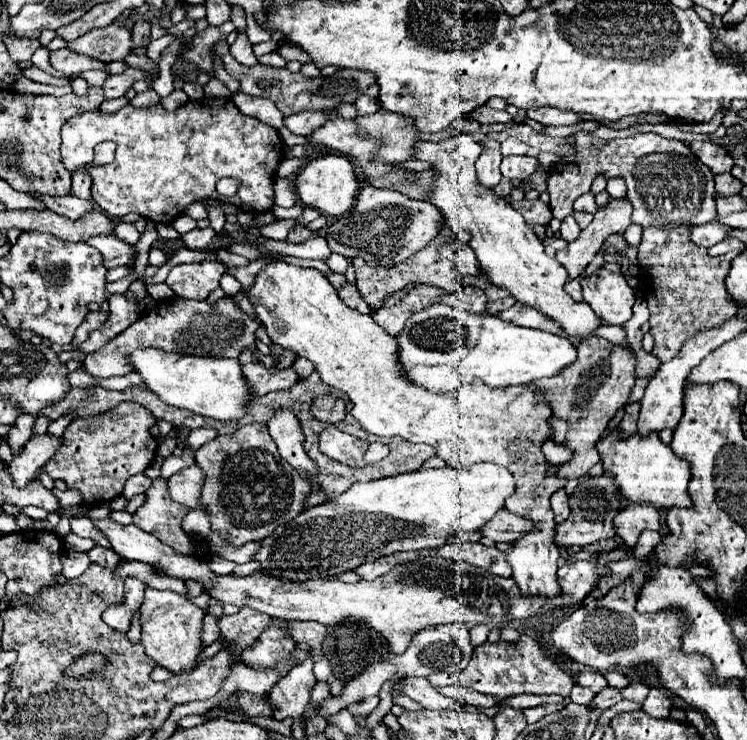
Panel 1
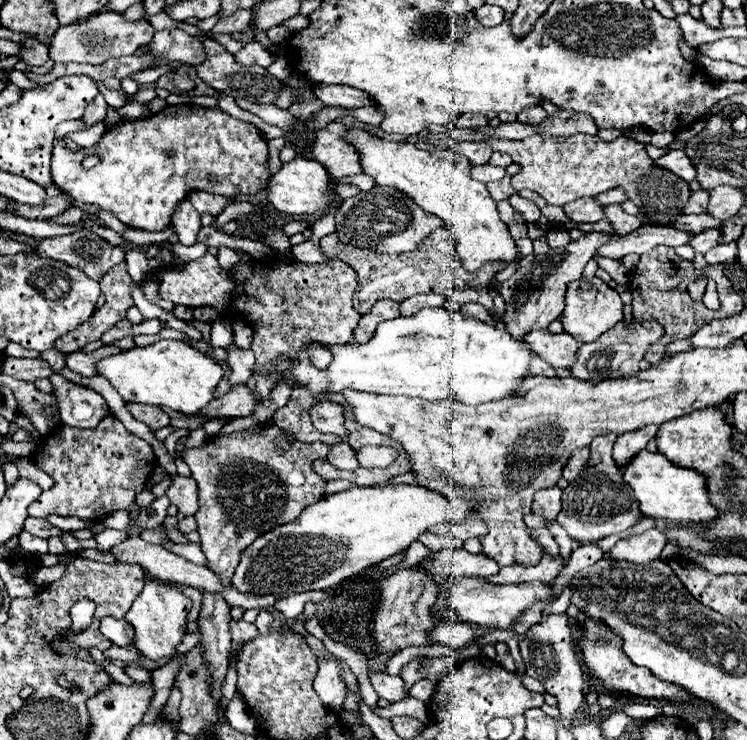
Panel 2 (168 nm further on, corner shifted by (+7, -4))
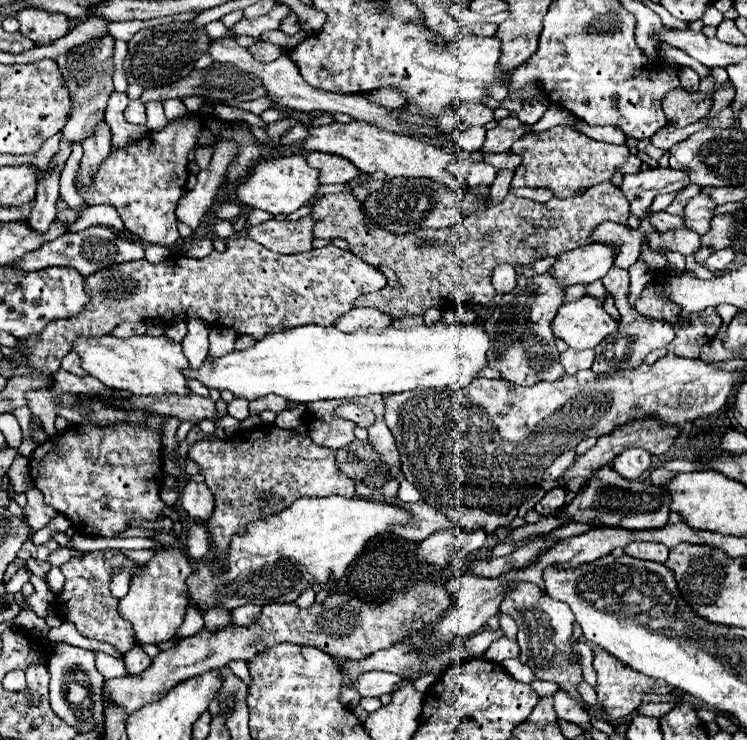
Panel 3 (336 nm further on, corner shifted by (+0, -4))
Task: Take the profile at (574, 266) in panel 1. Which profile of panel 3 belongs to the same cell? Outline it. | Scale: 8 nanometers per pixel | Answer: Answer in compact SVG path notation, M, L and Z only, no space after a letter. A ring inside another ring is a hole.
M554 272L534 276L518 274L516 288L502 296L500 304L484 324L492 342L490 352L494 352L494 364L490 364L490 368L496 368L504 380L522 386L532 386L540 380L558 380L564 374L564 368L554 346L552 320L564 302L564 296L566 288L554 278Z

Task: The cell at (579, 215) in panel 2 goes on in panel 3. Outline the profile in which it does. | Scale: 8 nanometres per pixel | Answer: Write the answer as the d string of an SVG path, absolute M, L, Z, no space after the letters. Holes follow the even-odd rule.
M602 182L594 188L588 188L584 194L566 198L566 200L552 200L546 204L536 204L528 198L518 198L514 194L508 194L504 198L504 202L492 206L482 212L482 216L472 216L472 218L464 218L458 224L444 228L444 230L428 230L428 232L420 232L418 234L410 234L410 236L394 236L386 230L380 228L368 228L364 226L364 214L362 214L362 206L360 202L354 198L354 194L328 194L324 196L312 210L312 218L314 218L314 236L316 238L342 238L350 244L350 250L360 256L366 264L370 266L388 266L394 270L394 274L398 276L398 288L392 286L384 286L378 292L372 292L355 301L355 307L371 307L378 308L382 312L390 312L392 318L400 318L406 314L424 314L426 308L445 306L445 311L455 309L461 304L472 306L475 304L490 304L492 296L496 294L492 288L492 270L502 264L508 262L512 266L526 266L538 258L544 256L552 256L558 252L566 252L566 250L574 250L578 246L584 246L590 242L590 234L592 230L606 222L620 222L626 224L630 216L628 210L628 200L624 196L624 192L620 188L616 188L612 182ZM490 228L494 232L492 240L484 240L482 232Z

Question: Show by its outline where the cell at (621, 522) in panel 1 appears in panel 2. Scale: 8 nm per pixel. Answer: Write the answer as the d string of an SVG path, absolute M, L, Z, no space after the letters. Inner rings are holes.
M657 528L639 534L639 536L631 536L625 540L619 540L609 554L617 560L629 560L635 564L647 564L651 560L657 560L661 556L661 550L665 548L667 538L663 536L663 532L659 532Z

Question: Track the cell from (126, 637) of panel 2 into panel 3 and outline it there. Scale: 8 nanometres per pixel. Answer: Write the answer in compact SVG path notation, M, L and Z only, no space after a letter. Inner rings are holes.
M134 644L134 646L124 654L124 662L126 662L126 670L128 670L128 674L130 674L130 676L136 676L136 674L140 674L142 670L146 670L146 668L150 666L152 660L144 654L142 646Z

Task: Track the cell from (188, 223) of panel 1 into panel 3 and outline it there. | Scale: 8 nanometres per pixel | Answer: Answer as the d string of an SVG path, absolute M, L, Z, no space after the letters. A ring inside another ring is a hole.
M102 204L102 206L88 206L78 222L72 226L72 232L80 232L88 226L110 226L114 228L114 232L118 232L120 236L126 234L126 228L122 226L122 220L118 216L118 212L114 208L110 208L108 204Z

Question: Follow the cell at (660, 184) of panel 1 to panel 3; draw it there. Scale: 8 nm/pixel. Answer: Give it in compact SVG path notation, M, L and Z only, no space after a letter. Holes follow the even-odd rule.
M556 126L538 134L524 134L514 146L512 152L522 156L522 164L516 168L512 186L532 186L532 188L548 188L556 198L572 198L574 194L588 190L600 182L610 182L614 172L622 174L638 174L640 158L630 154L628 146L598 142L570 126Z

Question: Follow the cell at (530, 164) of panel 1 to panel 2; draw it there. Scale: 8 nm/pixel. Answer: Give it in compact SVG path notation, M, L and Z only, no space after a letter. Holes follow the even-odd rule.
M485 164L485 166L471 166L471 176L483 184L487 182L493 182L493 180L499 180L503 176L503 168L497 168L497 166L491 166L491 164Z

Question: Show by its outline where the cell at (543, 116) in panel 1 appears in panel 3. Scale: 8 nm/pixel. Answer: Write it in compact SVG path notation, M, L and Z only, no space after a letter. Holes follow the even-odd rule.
M536 100L524 102L522 110L518 112L518 118L520 118L520 122L524 122L524 124L534 124L534 122L540 120L540 116L544 114L544 110L546 110L546 106L544 106L542 102L536 102Z

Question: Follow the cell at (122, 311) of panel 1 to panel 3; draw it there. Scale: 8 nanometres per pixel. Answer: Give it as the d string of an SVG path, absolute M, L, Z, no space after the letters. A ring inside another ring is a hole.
M124 322L112 334L116 338L130 338L134 334L146 334L146 328L144 328L144 322Z

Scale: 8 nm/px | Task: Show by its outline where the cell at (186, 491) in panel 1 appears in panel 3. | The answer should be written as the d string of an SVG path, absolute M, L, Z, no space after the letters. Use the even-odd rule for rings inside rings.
M188 480L180 494L180 506L192 518L208 520L214 510L214 496L204 482L198 484L194 480Z

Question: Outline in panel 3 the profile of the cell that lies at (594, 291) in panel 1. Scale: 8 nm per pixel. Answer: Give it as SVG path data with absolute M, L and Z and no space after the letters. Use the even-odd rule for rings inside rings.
M582 296L562 304L552 324L554 336L562 338L574 350L596 348L608 334L618 330L618 320L612 318L596 296Z

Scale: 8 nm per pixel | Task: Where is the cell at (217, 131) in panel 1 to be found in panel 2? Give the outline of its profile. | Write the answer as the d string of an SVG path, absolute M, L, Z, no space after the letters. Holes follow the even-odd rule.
M195 104L167 106L151 118L123 120L111 130L107 130L97 146L83 152L71 152L63 146L63 140L57 140L51 158L51 178L71 198L109 210L125 226L147 232L165 230L169 226L169 218L175 206L185 198L185 194L193 190L221 196L257 194L267 184L269 176L269 148L263 134L253 124L235 120L219 108L201 108ZM167 150L171 150L173 156L165 156ZM87 154L97 154L101 158L101 162L91 170L83 168L83 158Z

